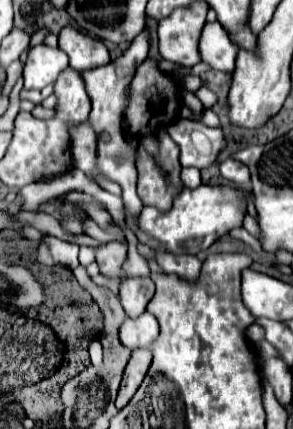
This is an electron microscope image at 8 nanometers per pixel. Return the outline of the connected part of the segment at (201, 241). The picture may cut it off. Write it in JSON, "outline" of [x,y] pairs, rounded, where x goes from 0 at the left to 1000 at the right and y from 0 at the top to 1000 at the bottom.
{"outline":[[[683,431],[669,441],[621,441],[573,492],[532,483],[491,483],[485,497],[457,510],[430,492],[430,524],[464,548],[464,557],[512,580],[580,580],[580,590],[662,590],[703,585],[737,557],[765,552],[785,534],[826,524],[833,469],[812,441],[778,431]]]}

